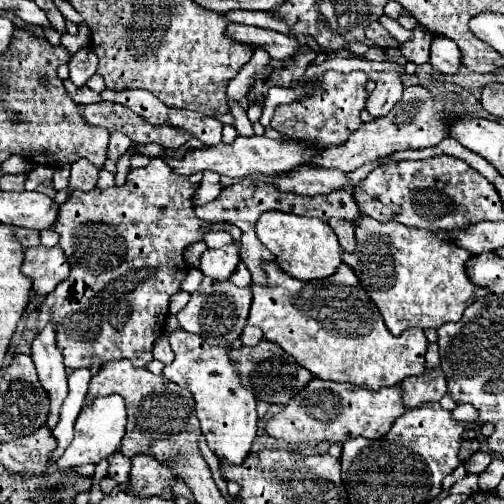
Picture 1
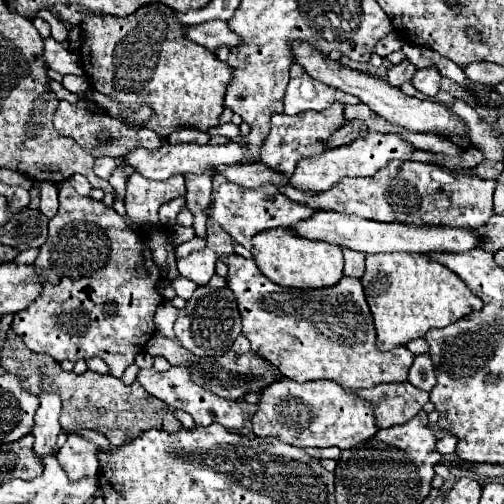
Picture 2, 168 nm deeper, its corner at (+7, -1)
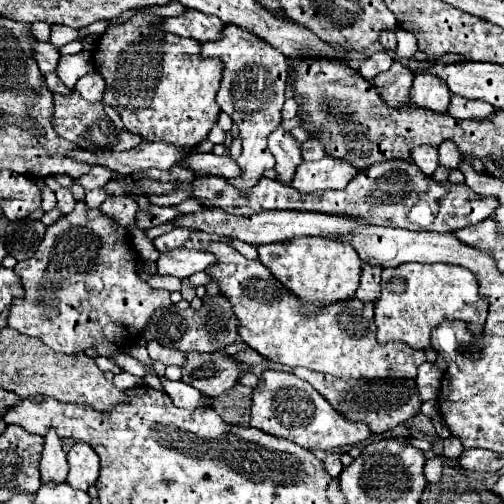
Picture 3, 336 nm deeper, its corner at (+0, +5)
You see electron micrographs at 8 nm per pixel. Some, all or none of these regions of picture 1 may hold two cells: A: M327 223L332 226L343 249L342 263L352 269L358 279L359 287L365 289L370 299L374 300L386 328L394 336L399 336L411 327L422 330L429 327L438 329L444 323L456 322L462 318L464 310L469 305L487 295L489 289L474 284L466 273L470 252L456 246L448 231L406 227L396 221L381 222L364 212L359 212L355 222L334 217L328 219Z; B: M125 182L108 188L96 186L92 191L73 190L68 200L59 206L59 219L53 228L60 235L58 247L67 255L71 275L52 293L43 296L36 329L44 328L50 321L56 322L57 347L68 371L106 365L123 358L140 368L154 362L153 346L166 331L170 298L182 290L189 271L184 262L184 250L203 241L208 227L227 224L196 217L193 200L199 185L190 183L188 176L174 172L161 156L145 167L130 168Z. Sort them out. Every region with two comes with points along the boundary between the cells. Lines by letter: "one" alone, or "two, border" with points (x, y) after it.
A: two, border (353, 222), (355, 246), (353, 250), (343, 252)
B: one

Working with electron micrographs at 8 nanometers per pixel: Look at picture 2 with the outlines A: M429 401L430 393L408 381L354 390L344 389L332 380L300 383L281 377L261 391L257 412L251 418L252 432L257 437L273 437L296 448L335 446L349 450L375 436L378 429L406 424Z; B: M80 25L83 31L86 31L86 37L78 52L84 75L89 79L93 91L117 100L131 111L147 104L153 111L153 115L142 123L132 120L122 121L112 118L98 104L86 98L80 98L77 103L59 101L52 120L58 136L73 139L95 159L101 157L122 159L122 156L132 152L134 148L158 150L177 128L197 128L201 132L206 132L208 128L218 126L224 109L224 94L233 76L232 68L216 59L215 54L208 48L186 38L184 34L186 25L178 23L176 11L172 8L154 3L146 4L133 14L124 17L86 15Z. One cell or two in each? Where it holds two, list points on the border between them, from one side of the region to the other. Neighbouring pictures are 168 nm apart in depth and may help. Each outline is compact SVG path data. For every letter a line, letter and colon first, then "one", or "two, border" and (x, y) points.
A: two, border (345, 390), (354, 393), (372, 406), (372, 415), (377, 429)
B: two, border (124, 121), (128, 126), (147, 127), (164, 140)

